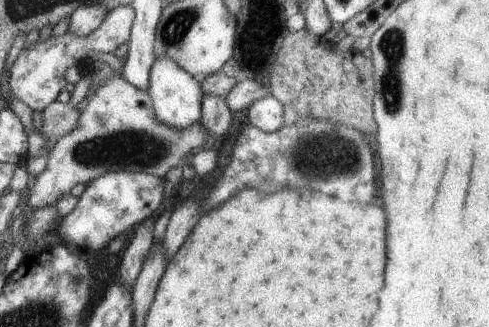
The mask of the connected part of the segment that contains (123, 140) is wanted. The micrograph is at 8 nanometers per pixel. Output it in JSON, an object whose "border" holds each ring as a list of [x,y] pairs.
{"border":[[[116,72],[109,73],[88,97],[76,125],[46,151],[45,167],[29,182],[20,208],[28,212],[54,204],[77,183],[85,185],[106,172],[150,174],[163,179],[165,173],[180,165],[188,153],[194,155],[200,150],[208,135],[200,119],[184,129],[162,123],[155,116],[147,90],[134,87]]]}

